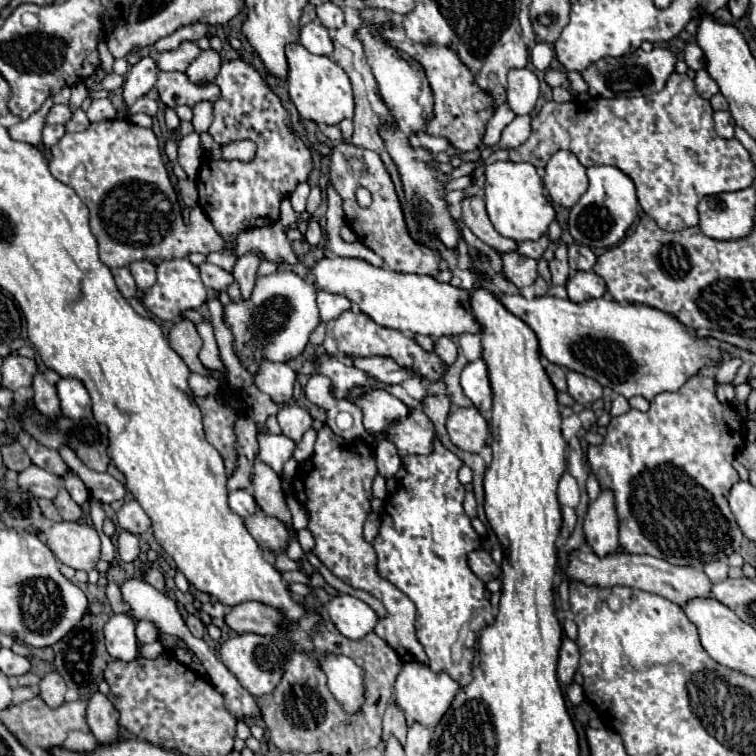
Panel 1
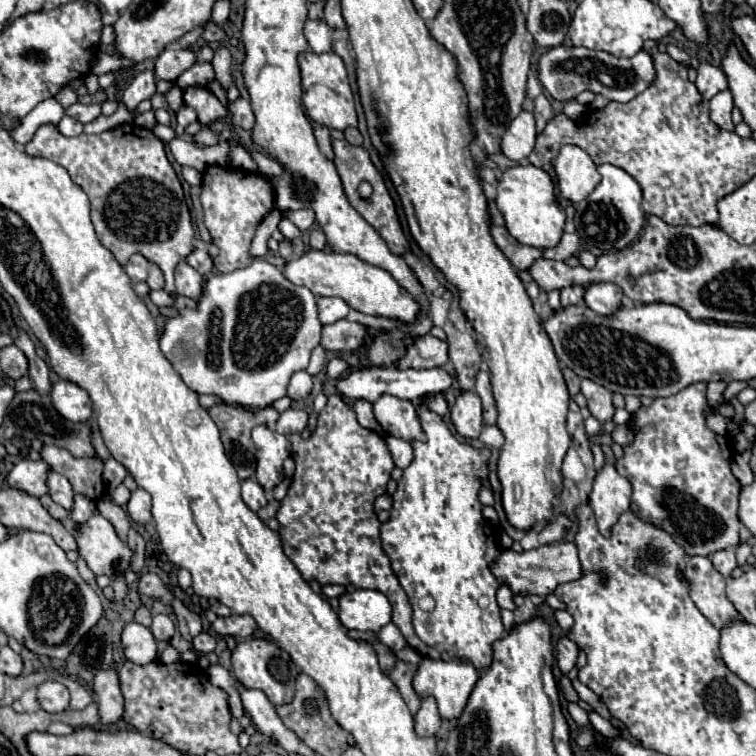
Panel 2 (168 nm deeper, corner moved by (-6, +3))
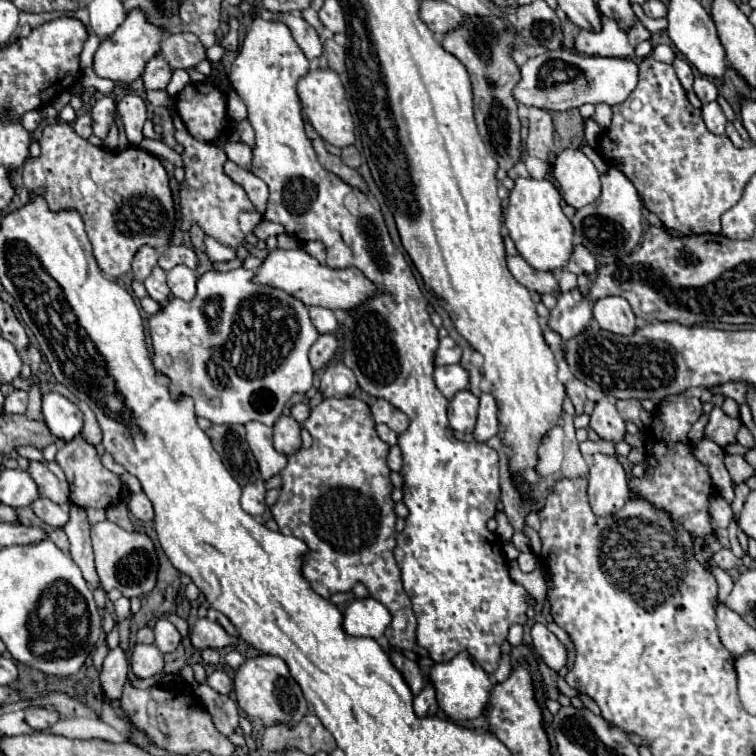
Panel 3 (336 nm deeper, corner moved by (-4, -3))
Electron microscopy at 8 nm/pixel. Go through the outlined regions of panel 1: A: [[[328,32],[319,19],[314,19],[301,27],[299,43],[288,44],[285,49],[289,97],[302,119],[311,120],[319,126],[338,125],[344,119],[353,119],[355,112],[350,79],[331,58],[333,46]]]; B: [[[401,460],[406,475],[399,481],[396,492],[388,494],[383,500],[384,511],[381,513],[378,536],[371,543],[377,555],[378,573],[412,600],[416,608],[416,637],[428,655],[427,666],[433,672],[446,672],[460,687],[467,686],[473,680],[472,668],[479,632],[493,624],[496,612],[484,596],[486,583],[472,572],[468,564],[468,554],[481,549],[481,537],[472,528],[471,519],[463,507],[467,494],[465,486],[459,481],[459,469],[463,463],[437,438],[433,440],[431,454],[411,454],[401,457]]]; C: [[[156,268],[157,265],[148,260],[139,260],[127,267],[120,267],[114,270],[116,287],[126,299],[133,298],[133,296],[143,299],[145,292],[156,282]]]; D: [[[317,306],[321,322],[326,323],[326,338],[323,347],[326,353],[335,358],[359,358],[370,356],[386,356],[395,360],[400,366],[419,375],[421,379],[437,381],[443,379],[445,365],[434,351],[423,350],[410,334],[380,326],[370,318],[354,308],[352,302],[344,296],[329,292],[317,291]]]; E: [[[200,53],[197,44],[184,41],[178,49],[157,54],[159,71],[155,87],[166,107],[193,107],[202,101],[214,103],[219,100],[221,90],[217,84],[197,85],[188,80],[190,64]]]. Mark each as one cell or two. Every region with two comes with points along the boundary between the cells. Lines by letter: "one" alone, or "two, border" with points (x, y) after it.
A: two, border (299, 43), (313, 53), (330, 57)
B: one
C: two, border (127, 266), (128, 271), (133, 277), (137, 295)
D: two, border (353, 308), (343, 311), (326, 323)
E: two, border (159, 71), (174, 70), (187, 73)

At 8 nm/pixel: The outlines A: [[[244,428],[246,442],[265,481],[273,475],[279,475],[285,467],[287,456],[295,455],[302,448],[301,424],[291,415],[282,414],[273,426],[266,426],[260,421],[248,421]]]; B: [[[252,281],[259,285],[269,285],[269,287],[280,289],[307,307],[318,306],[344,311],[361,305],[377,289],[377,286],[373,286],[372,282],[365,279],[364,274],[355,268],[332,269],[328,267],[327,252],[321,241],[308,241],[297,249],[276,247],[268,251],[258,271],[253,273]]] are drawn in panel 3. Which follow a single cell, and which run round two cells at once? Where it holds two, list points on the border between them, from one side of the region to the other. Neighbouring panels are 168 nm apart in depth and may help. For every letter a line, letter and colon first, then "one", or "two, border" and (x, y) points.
A: two, border (273, 426), (272, 445), (286, 456)
B: two, border (302, 247), (321, 264), (326, 264)

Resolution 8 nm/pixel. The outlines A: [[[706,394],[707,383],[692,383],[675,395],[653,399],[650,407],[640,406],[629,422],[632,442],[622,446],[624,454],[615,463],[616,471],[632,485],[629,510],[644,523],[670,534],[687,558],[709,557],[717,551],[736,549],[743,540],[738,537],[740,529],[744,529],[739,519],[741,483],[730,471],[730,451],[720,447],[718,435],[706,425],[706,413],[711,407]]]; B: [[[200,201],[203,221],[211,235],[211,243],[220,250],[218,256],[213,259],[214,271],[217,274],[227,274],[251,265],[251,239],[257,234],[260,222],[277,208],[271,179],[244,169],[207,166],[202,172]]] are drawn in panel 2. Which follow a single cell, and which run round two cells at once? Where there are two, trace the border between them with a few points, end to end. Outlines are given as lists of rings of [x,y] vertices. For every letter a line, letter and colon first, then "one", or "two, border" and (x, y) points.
A: one
B: one

